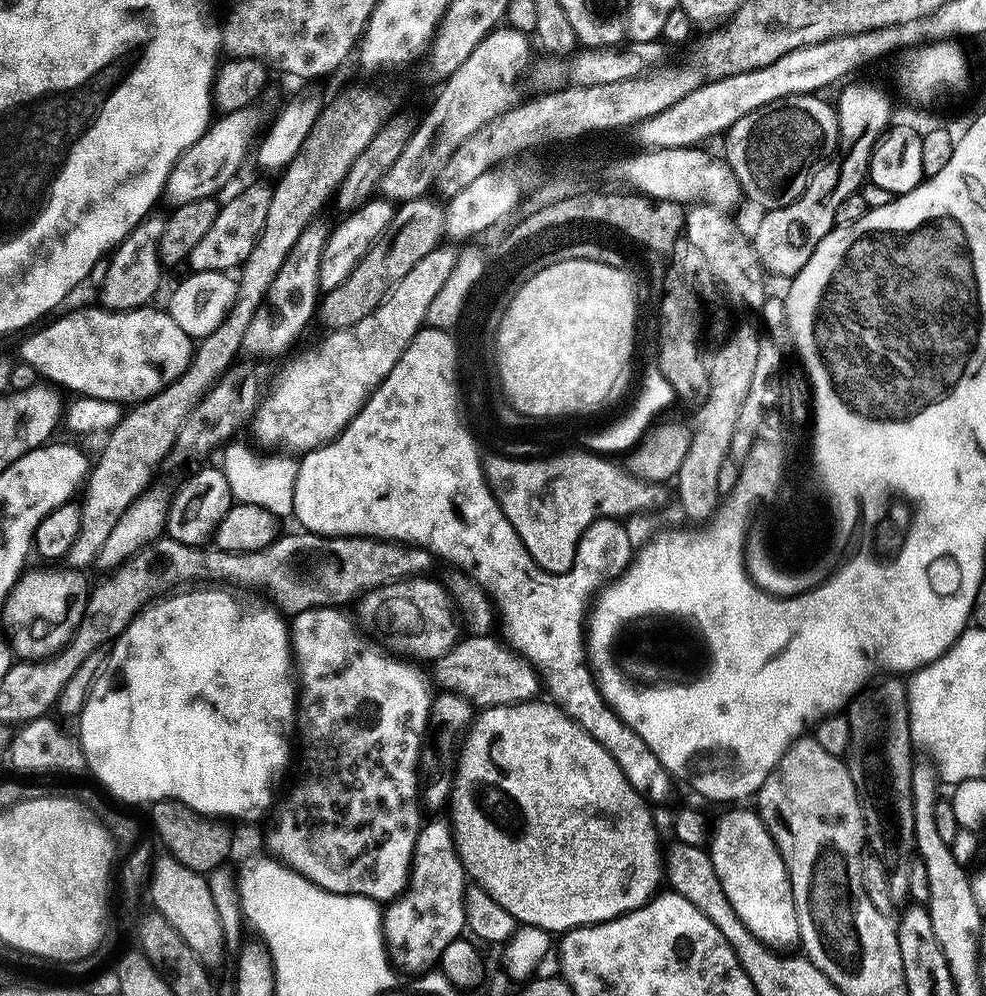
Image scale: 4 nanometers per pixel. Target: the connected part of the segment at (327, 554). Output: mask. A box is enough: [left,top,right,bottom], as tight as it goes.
[220,531,434,617]

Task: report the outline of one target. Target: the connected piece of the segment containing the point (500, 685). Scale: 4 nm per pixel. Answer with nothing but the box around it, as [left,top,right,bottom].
[435,634,542,710]

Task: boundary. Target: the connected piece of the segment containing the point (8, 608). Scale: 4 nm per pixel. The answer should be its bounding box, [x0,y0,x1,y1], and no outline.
[2,566,90,660]

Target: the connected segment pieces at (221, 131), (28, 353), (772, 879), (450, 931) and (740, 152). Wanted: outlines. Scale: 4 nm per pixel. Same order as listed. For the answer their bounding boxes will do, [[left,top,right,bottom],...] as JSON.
[[164,106,260,206],[19,306,194,402],[710,806,799,946],[382,819,466,972],[722,94,837,210]]

